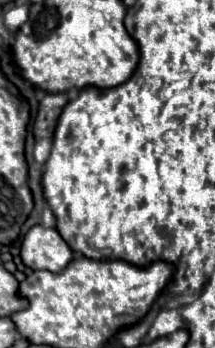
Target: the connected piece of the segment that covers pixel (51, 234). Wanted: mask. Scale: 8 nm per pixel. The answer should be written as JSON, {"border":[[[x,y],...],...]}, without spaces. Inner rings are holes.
{"border":[[[36,225],[22,239],[22,261],[30,269],[58,273],[72,261],[72,249],[56,229]]]}

